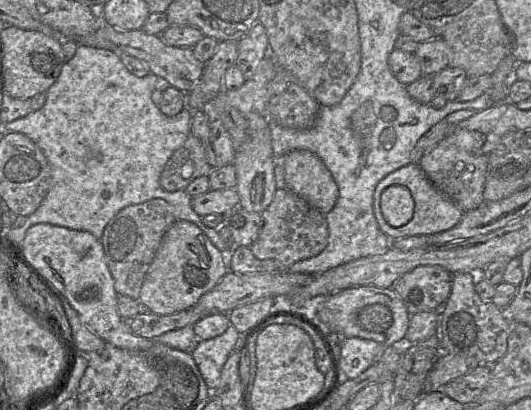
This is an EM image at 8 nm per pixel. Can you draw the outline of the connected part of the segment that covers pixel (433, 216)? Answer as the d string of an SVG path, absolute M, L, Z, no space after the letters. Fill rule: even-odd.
M409 164L384 177L376 186L374 192L374 215L379 228L391 240L412 236L434 235L454 228L462 219L463 211L454 201L439 191L428 179L418 164ZM399 186L410 191L414 202L414 215L409 223L402 227L390 226L383 217L381 210L381 196L390 187Z

